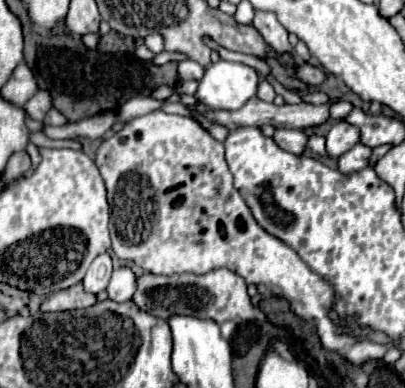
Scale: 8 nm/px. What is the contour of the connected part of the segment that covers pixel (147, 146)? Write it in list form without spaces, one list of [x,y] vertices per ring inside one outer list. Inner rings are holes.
[[[152,110],[146,116],[130,120],[122,130],[102,140],[96,152],[96,166],[104,178],[110,204],[110,236],[112,250],[120,260],[132,260],[152,274],[206,274],[216,268],[234,270],[248,284],[264,284],[272,294],[290,302],[300,318],[318,320],[318,336],[328,350],[348,350],[358,340],[336,334],[334,322],[326,316],[332,308],[334,290],[318,274],[314,274],[298,254],[282,240],[270,236],[254,222],[250,208],[232,186],[232,174],[226,166],[224,144],[214,140],[196,120],[178,114]]]

